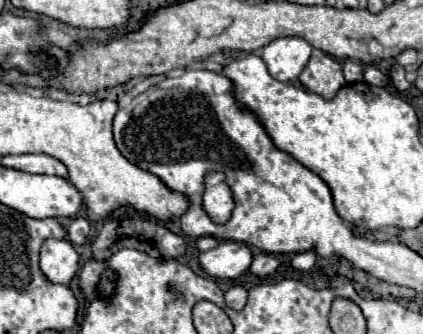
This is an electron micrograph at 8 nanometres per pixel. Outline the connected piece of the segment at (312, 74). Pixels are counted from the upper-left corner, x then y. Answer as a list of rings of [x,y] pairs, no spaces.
[[[315,54],[307,62],[299,80],[307,90],[323,96],[325,100],[333,98],[337,94],[337,90],[341,86],[345,86],[343,66],[337,60],[333,60],[331,56],[325,56],[325,54]]]

